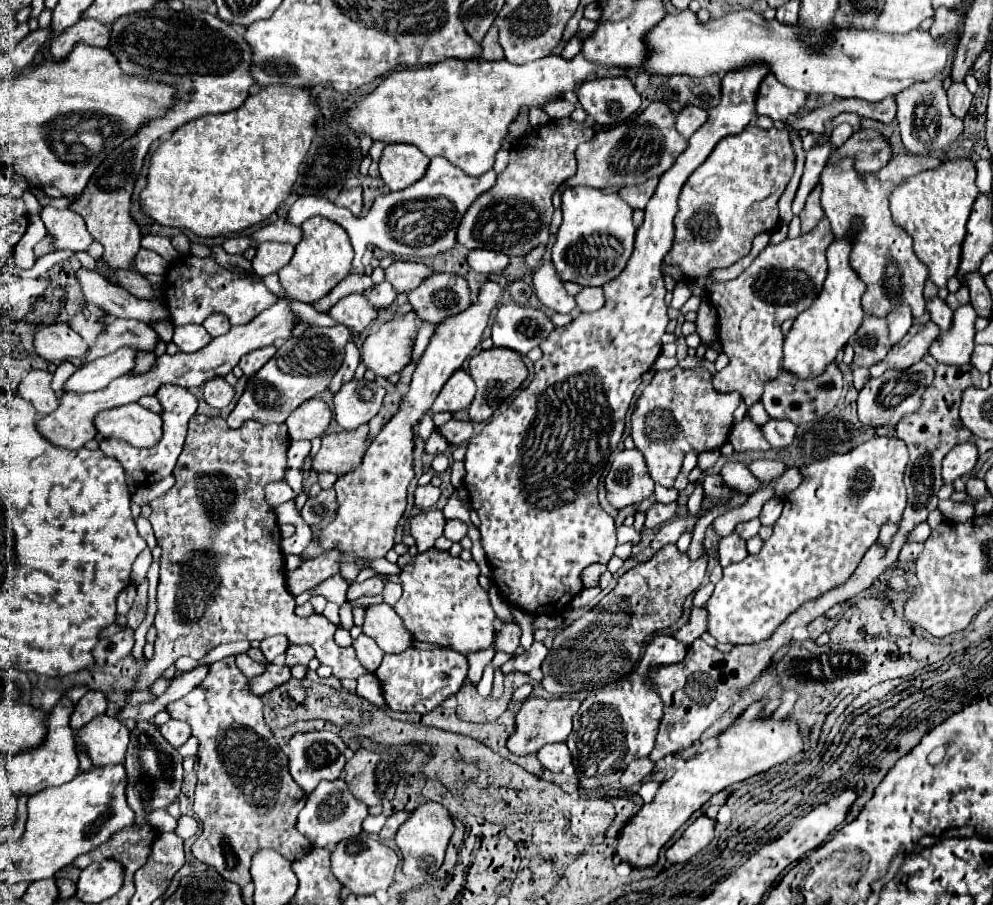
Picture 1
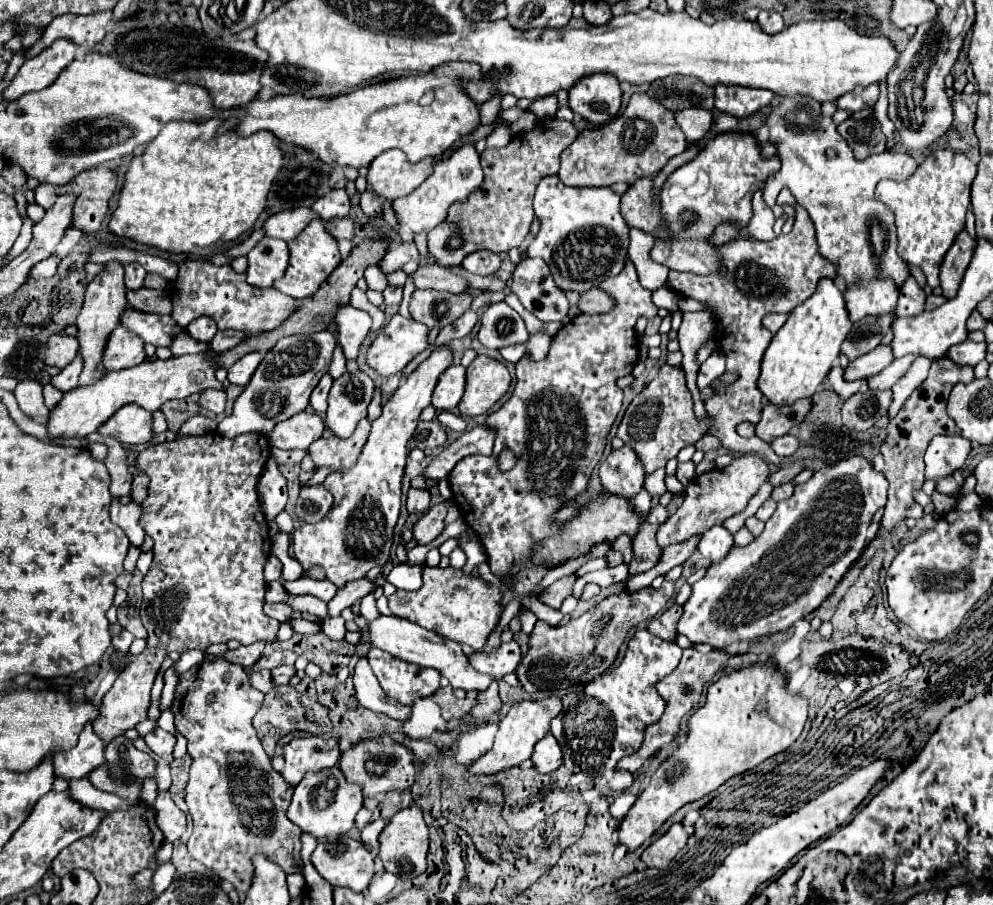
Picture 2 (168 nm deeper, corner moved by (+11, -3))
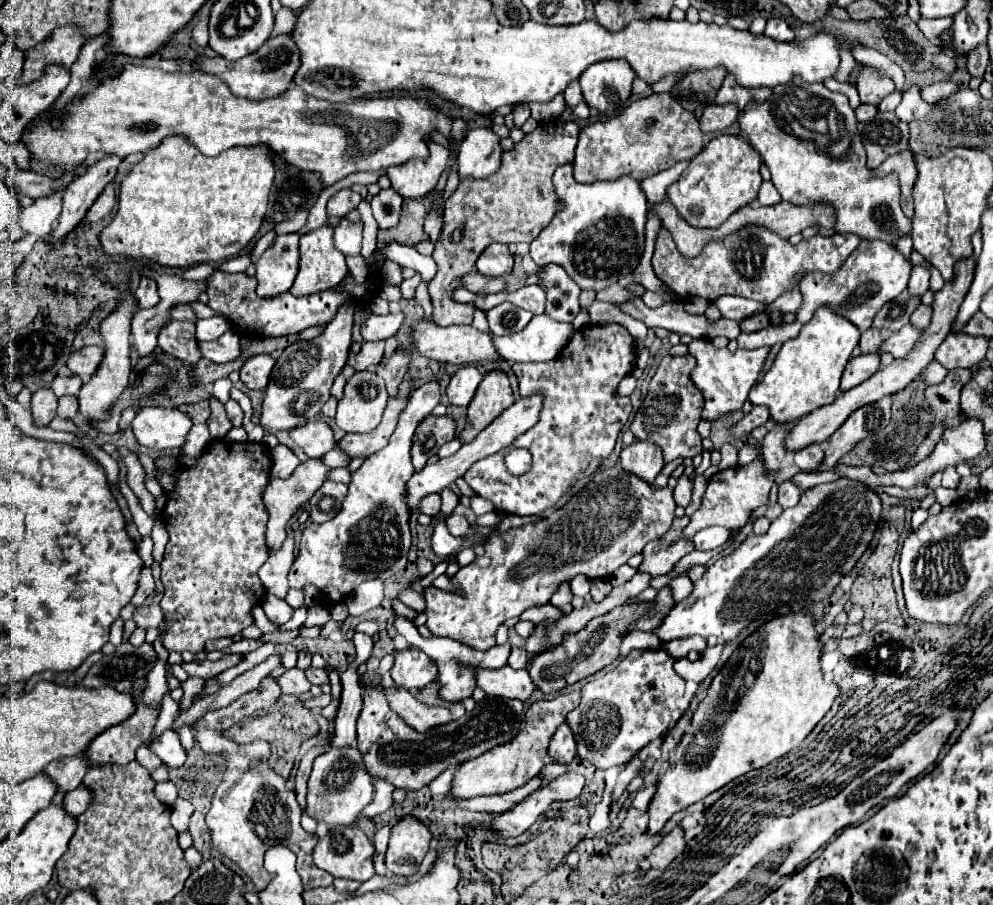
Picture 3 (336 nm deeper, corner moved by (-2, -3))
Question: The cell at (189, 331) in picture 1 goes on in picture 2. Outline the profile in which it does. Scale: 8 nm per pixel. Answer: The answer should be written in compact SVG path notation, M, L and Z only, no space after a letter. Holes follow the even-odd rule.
M187 331L175 335L175 337L173 337L173 343L171 343L171 351L173 351L175 357L187 355L187 353L203 353L205 349L209 349L209 343L193 339Z

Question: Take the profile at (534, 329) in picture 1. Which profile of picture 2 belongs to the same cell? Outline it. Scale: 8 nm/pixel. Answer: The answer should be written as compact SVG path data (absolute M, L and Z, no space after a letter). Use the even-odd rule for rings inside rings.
M501 301L485 309L477 337L489 349L503 349L513 343L523 343L529 333L519 313Z

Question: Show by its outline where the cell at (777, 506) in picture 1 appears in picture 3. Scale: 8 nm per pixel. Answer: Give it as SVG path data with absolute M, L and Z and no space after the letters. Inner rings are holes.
M784 481L782 485L780 485L780 489L778 489L778 505L782 507L782 509L788 509L788 507L794 507L796 503L798 503L798 499L800 499L800 489L792 483L792 481Z

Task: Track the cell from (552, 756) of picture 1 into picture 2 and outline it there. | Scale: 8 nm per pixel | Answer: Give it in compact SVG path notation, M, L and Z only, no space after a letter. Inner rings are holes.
M553 733L545 735L535 745L531 761L539 773L553 773L563 763L563 753L561 753L561 747L559 747L557 739L553 737Z

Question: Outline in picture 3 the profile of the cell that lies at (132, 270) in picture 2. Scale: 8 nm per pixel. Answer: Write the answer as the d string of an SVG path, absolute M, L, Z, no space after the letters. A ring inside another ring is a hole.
M142 277L138 289L134 291L136 297L138 297L138 303L142 309L148 309L148 307L154 307L160 303L160 297L158 297L158 289L156 289L156 283L154 279L148 279L148 277Z

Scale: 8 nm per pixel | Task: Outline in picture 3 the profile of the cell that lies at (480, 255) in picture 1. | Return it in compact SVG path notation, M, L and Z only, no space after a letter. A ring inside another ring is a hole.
M492 243L490 247L486 247L476 261L478 271L488 277L508 275L512 271L512 265L514 265L514 257L508 245L502 245L502 243Z

